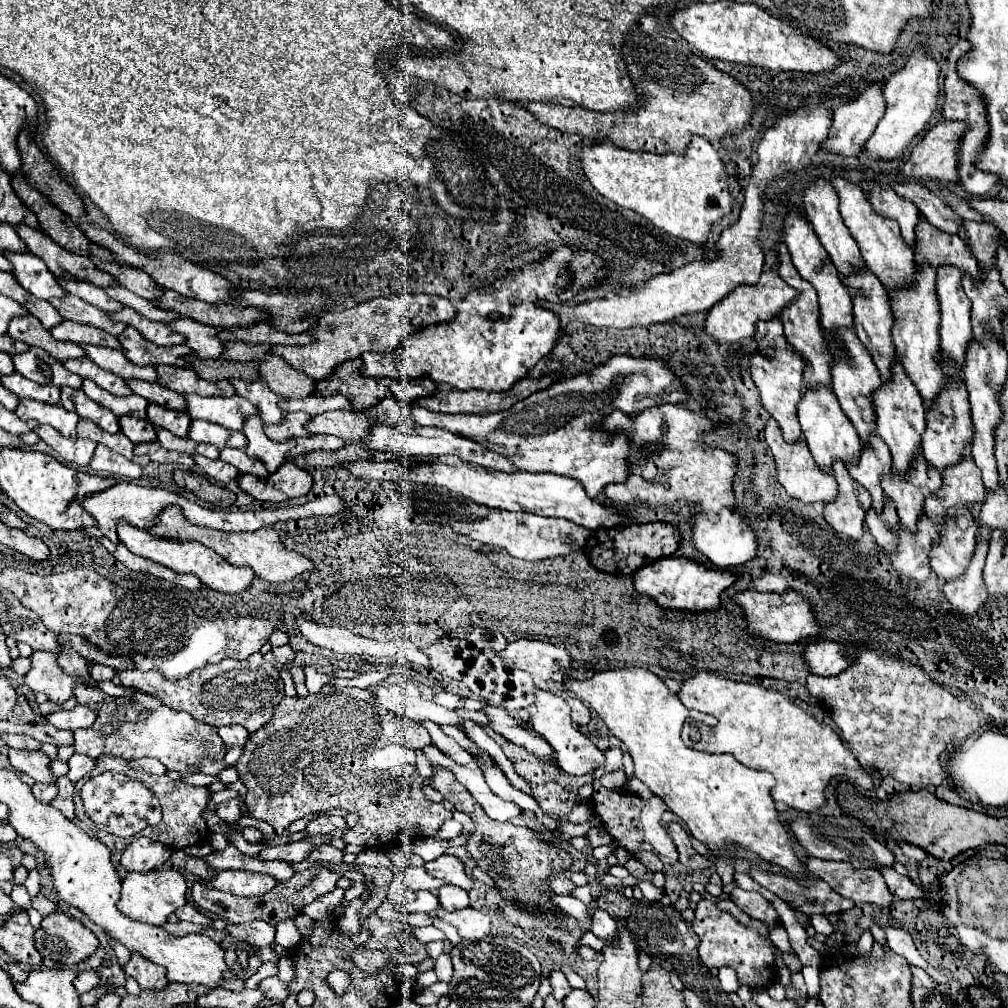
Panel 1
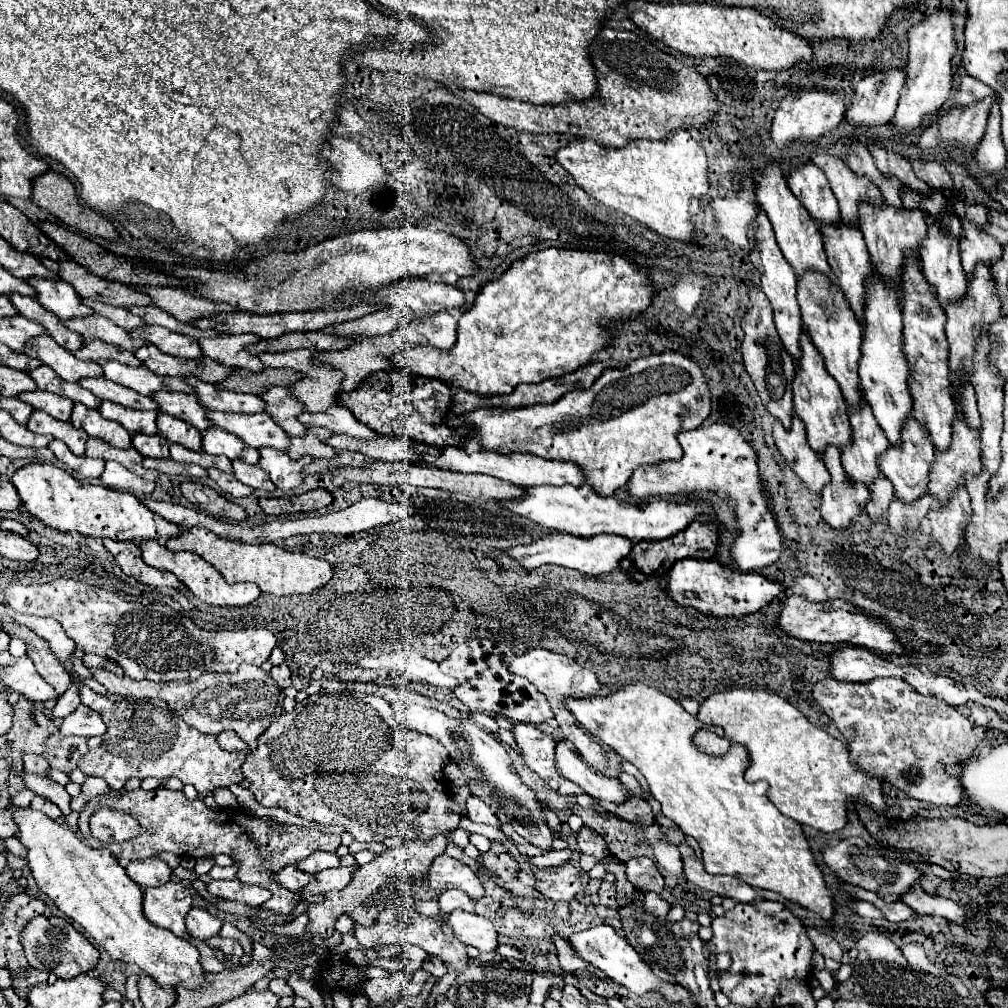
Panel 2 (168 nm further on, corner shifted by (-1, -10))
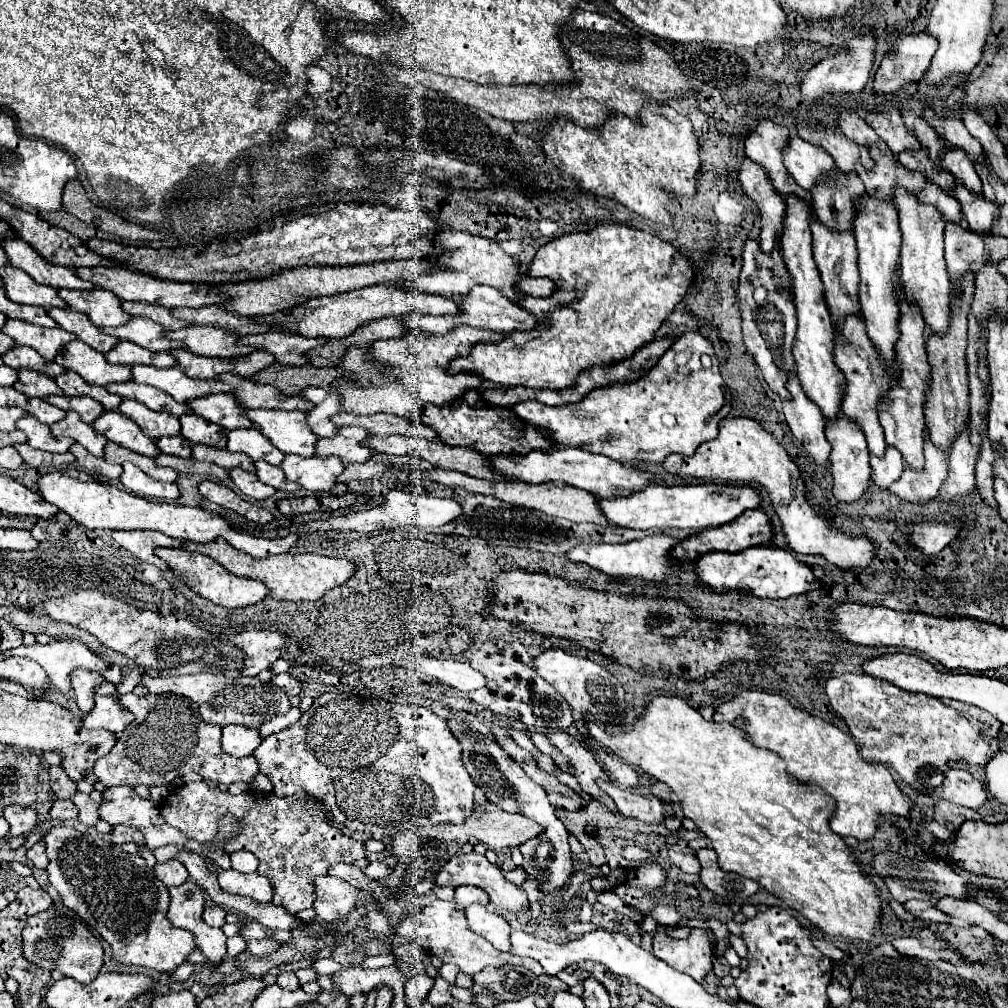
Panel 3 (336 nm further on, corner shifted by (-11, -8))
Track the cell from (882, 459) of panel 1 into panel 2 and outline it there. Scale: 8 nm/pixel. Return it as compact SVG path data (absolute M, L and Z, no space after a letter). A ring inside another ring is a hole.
M864 396L858 408L848 408L848 418L852 428L852 444L842 448L842 466L852 480L870 486L880 474L876 458L886 452L890 442L886 440L882 428L878 428Z

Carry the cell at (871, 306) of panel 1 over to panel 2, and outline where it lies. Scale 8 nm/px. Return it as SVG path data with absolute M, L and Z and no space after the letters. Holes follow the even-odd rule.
M820 228L822 238L824 238L824 250L828 256L828 264L832 272L836 274L836 280L840 288L844 290L852 310L856 312L858 320L862 322L862 312L864 312L864 296L866 296L866 280L872 278L872 264L870 264L870 254L866 252L866 242L860 232L860 228Z

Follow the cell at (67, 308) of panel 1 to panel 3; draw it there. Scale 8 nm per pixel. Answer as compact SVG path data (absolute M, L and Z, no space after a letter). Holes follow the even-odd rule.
M130 318L126 324L118 328L102 328L102 332L118 340L130 340L150 352L166 352L170 348L180 348L178 342L172 342L164 336L162 326L156 326L148 318Z

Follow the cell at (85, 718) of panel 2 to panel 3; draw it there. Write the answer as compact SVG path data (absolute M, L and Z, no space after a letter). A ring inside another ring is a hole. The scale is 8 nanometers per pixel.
M118 694L114 696L96 696L94 708L84 716L84 728L104 728L112 734L120 734L130 722L132 714L120 706Z

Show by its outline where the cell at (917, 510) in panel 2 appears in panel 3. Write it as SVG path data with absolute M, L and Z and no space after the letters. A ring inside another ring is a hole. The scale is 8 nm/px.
M930 438L924 454L926 454L924 474L914 474L914 470L908 470L906 466L900 480L890 486L890 492L904 502L910 504L930 502L934 496L938 496L940 486L948 478L948 458L944 458L944 454L940 454L940 450L934 448Z

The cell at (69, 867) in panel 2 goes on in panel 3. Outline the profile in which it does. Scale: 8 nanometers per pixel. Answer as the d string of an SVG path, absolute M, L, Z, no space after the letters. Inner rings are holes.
M54 826L42 840L50 858L46 866L48 882L58 890L62 904L74 910L100 938L112 946L114 960L130 966L146 966L166 974L174 974L178 966L188 962L190 952L196 950L196 938L192 932L176 928L168 922L168 888L154 878L154 870L144 862L142 856L128 854L104 838L92 838L92 834L80 832L72 826Z

